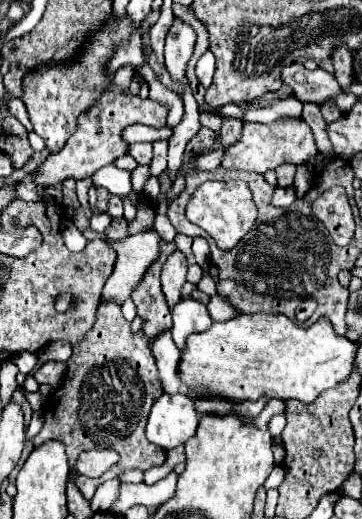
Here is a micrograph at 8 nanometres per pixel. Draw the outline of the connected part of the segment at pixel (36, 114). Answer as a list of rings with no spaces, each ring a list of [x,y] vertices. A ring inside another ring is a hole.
[[[128,17],[124,21],[112,21],[108,19],[108,25],[104,25],[104,31],[96,33],[96,41],[88,45],[88,53],[80,57],[80,65],[72,65],[72,69],[40,69],[40,73],[28,73],[24,77],[24,105],[28,109],[30,121],[34,131],[44,139],[50,153],[58,153],[68,137],[72,135],[72,129],[76,129],[76,117],[100,97],[104,85],[110,81],[104,81],[104,61],[108,61],[108,53],[112,53],[112,45],[120,41],[120,37],[128,37],[132,33],[132,25],[128,25]]]

